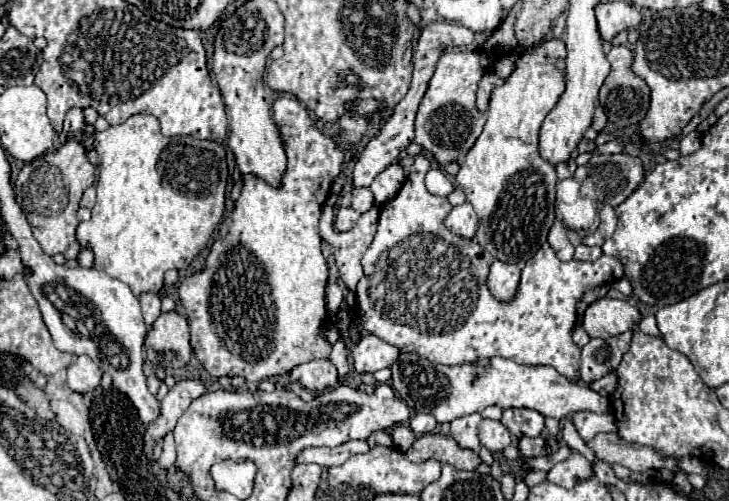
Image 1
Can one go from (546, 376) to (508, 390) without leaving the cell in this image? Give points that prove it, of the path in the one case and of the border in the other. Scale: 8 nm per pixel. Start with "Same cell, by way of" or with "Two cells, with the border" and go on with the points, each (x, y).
Same cell, by way of (526, 374)

